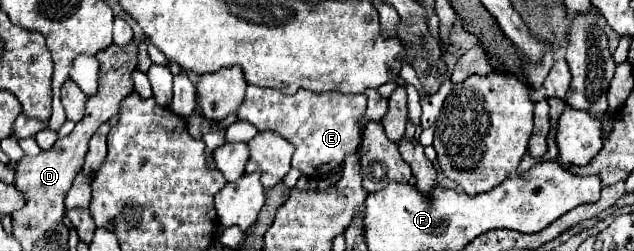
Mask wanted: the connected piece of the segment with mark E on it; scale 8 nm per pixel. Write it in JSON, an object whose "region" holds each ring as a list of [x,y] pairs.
{"region":[[[248,87],[242,111],[238,111],[238,121],[252,123],[258,131],[272,129],[290,141],[296,151],[292,157],[292,167],[302,175],[322,177],[330,171],[342,167],[346,155],[354,153],[360,145],[362,119],[366,115],[366,95],[364,93],[340,93],[340,91],[306,91],[300,89],[296,95],[284,95],[270,87]]]}

